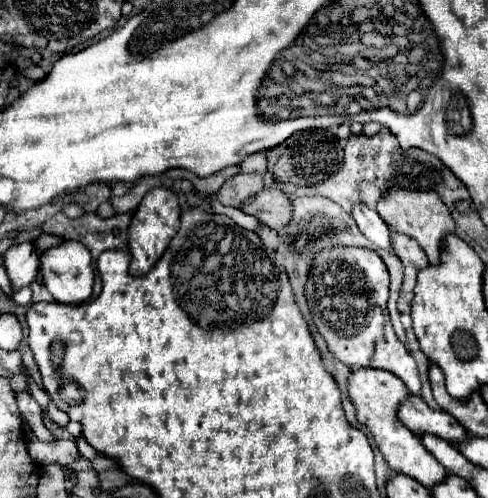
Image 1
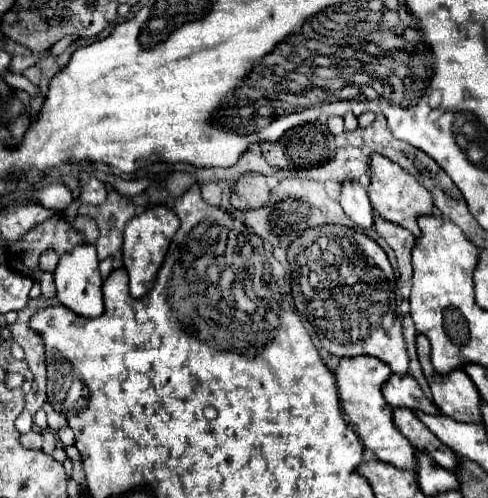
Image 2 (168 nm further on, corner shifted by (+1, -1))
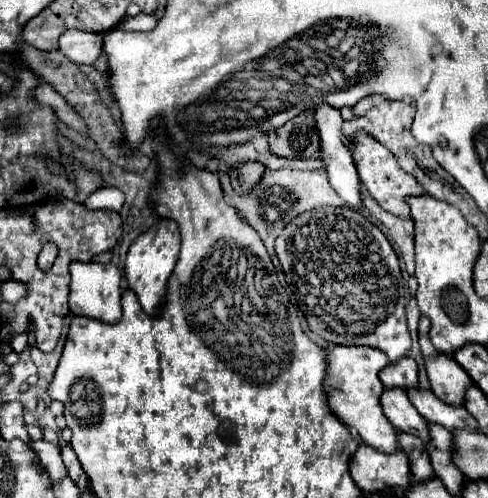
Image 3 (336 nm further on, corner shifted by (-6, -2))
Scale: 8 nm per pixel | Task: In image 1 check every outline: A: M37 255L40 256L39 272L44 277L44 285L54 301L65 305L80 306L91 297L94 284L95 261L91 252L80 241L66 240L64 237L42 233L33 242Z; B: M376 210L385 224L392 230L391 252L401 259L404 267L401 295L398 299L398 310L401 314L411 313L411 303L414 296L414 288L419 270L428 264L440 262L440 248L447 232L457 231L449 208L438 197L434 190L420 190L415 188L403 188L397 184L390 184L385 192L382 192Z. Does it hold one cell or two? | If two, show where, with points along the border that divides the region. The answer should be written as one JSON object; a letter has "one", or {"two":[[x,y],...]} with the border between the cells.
{"A":{"two":[[65,240],[58,245],[46,248],[39,255]]},"B":{"two":[[393,232],[398,231],[410,236],[422,248],[429,263]]}}

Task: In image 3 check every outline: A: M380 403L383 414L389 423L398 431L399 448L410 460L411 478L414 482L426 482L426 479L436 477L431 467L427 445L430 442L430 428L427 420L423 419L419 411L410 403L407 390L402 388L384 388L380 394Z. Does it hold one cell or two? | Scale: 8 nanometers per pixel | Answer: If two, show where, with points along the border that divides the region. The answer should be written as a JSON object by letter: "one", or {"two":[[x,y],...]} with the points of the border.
{"A":{"two":[[398,432],[414,434],[426,445]]}}

